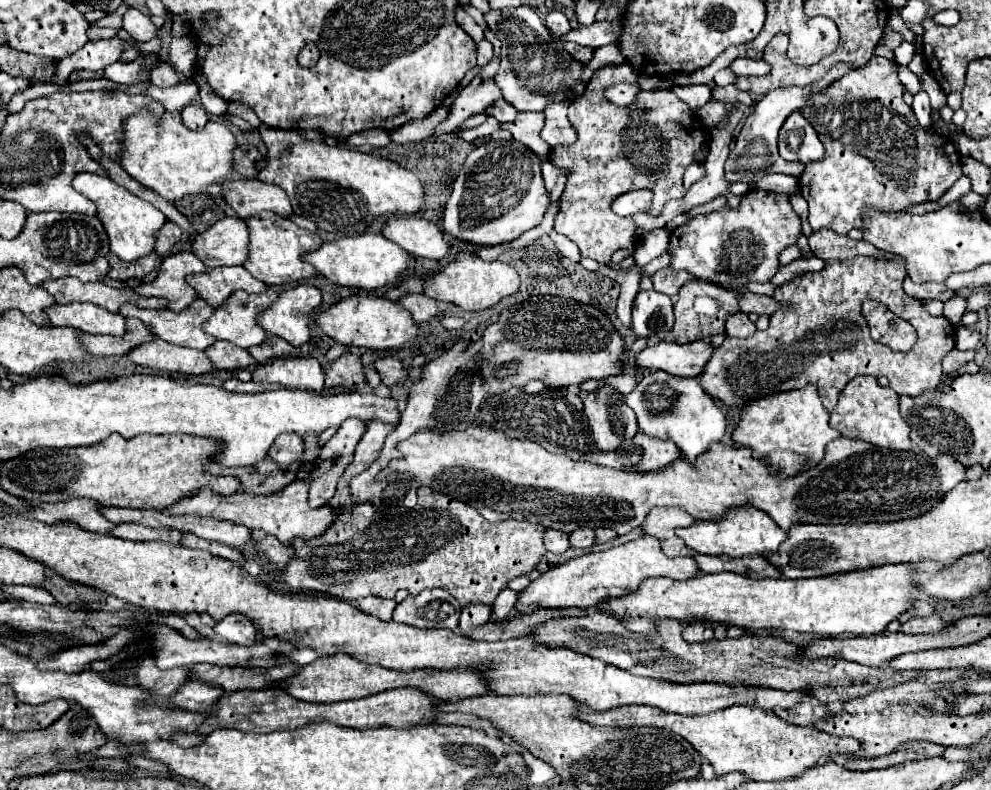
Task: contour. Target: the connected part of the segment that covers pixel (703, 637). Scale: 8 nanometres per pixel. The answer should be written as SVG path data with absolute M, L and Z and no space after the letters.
M692 624L692 626L684 628L682 638L686 642L706 642L706 640L714 638L714 630L710 626L704 626L704 624Z

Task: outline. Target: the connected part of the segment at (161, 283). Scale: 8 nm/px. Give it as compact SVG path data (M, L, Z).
M190 250L178 252L174 256L164 258L156 280L148 284L140 284L134 290L142 296L158 296L170 302L170 310L184 310L194 300L198 300L198 292L186 282L188 274L206 272L206 264Z

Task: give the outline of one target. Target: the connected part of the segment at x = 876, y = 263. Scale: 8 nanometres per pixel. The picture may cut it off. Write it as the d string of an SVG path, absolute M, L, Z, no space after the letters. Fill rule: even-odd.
M850 258L844 262L826 262L826 268L822 272L808 272L804 276L798 276L782 286L778 286L778 292L774 292L776 300L788 302L790 308L778 310L770 316L770 328L764 332L756 332L750 336L750 340L734 340L726 336L724 344L714 350L712 358L706 362L704 372L698 376L700 386L706 394L710 394L714 400L724 402L726 406L732 408L744 408L750 402L758 398L766 398L770 394L778 392L788 392L788 390L798 390L804 388L806 384L814 384L818 388L820 400L828 412L834 410L838 396L842 388L854 380L856 376L886 376L890 382L890 388L898 392L900 396L918 396L926 390L936 390L940 384L942 376L942 358L954 348L956 344L956 330L954 326L942 316L934 318L928 314L918 298L910 298L902 290L906 270L900 264L892 264L884 258ZM864 300L876 300L894 314L909 322L917 332L916 346L910 352L894 352L884 344L878 344L870 338L866 320L860 314L860 306Z

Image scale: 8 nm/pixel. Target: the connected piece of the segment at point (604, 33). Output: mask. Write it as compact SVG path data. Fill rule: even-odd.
M595 22L590 26L581 29L572 29L565 36L558 40L564 44L567 41L574 41L582 46L590 46L594 49L606 44L613 43L611 22Z

